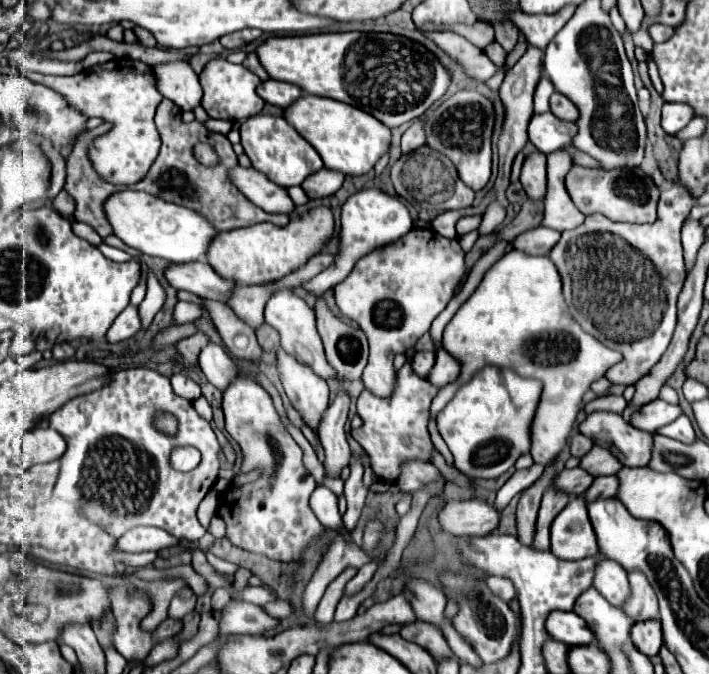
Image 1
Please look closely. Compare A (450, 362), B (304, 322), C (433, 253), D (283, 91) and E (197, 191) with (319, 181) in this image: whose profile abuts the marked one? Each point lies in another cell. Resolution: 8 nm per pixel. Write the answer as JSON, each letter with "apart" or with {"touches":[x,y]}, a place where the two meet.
{"A":"apart","B":"apart","C":"apart","D":"apart","E":"apart"}

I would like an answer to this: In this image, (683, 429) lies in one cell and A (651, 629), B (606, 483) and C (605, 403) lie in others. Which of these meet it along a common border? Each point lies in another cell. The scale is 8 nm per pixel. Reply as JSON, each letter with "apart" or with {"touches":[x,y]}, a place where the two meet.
{"A":"apart","B":"apart","C":"apart"}

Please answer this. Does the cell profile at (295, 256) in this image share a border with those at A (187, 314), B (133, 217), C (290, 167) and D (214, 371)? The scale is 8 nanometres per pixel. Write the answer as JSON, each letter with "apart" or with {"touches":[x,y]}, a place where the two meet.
{"A":"apart","B":{"touches":[210,244]},"C":"apart","D":"apart"}

